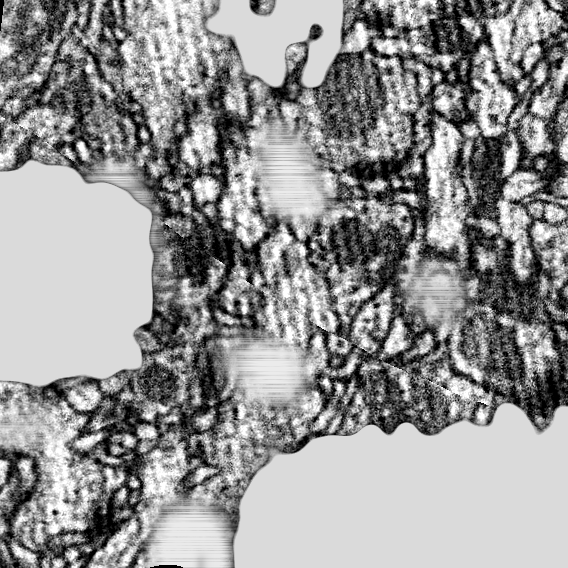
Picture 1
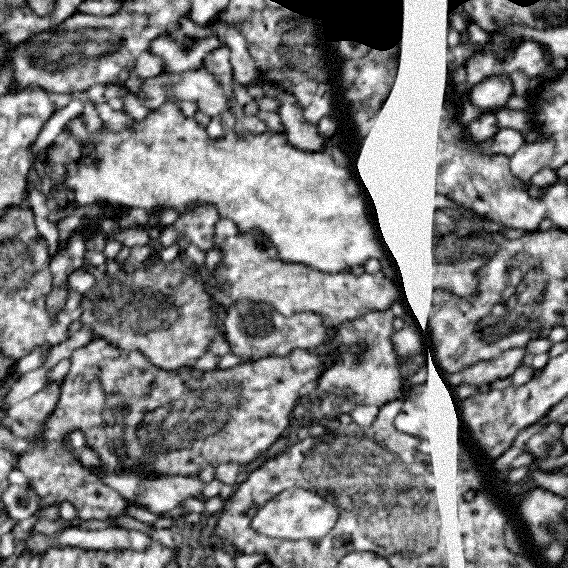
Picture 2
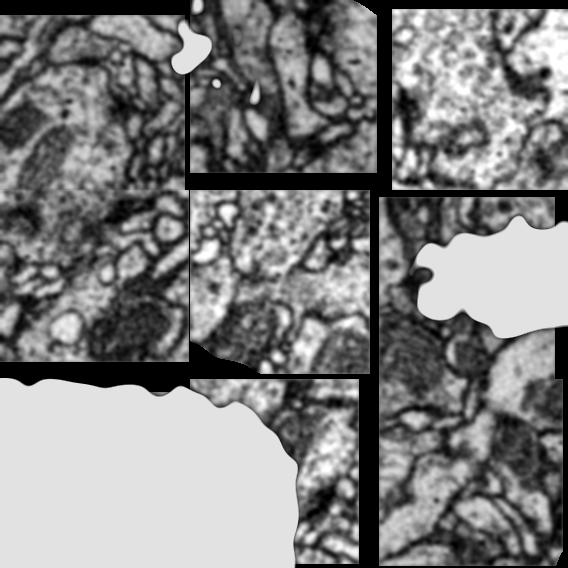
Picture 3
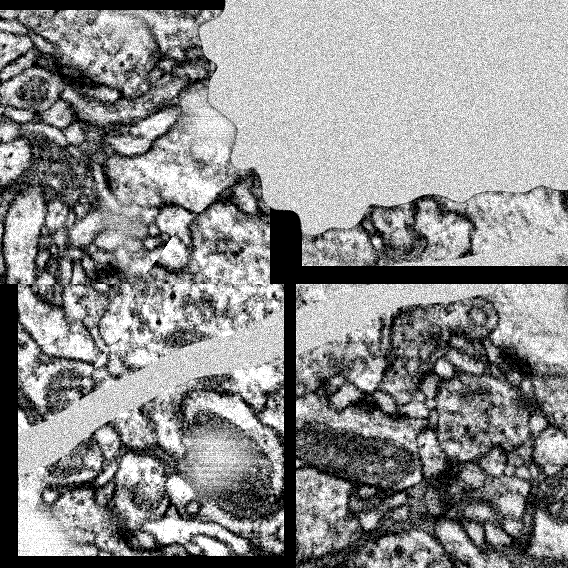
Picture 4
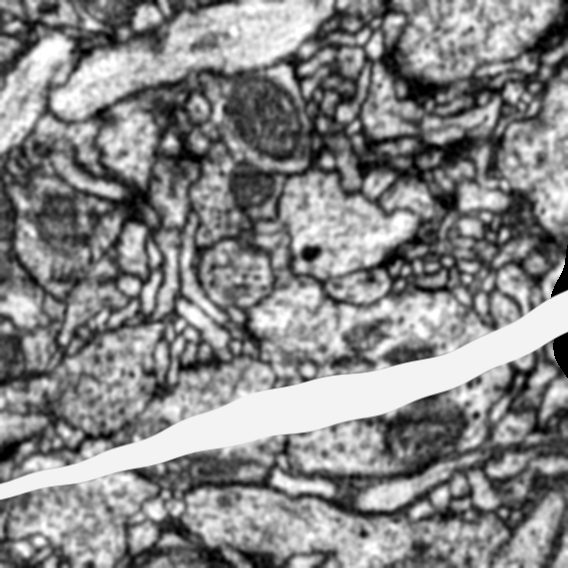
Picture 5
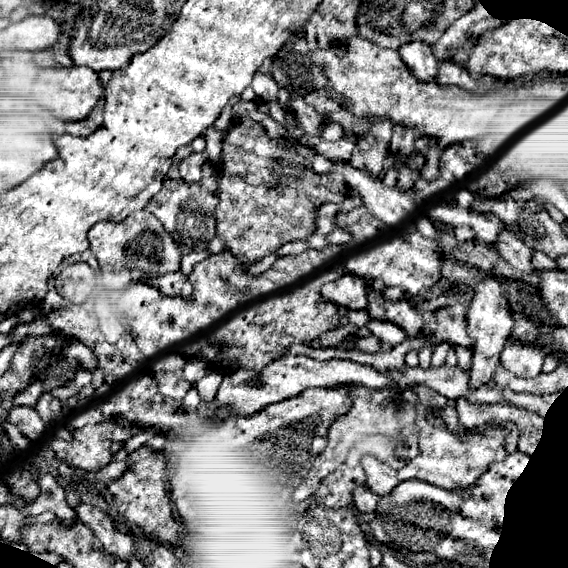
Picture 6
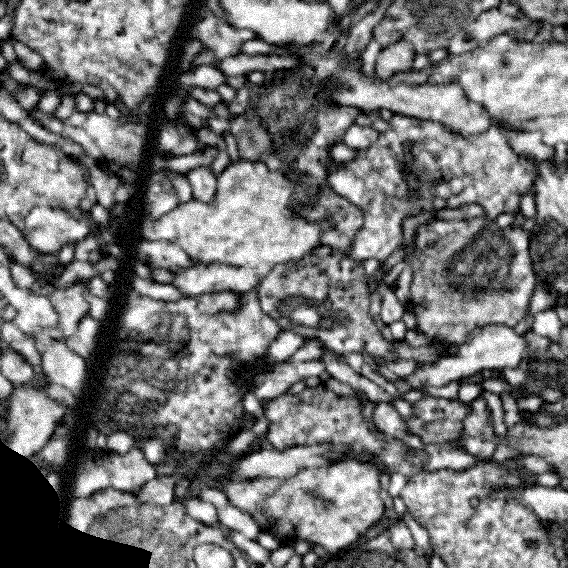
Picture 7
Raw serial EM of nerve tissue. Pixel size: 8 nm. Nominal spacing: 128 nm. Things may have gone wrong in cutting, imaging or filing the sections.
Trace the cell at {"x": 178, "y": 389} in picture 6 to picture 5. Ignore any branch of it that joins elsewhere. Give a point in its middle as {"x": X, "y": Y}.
{"x": 219, "y": 338}

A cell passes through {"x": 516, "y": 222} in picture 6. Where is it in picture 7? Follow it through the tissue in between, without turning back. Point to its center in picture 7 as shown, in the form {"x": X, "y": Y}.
{"x": 67, "y": 106}

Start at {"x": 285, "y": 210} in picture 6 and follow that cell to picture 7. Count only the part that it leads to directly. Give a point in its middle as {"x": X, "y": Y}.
{"x": 290, "y": 127}

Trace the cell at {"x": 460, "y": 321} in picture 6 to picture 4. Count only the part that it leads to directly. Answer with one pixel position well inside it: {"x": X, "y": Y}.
{"x": 57, "y": 214}

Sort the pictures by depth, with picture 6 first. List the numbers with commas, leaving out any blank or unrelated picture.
6, 4, 3, 5, 7, 1, 2

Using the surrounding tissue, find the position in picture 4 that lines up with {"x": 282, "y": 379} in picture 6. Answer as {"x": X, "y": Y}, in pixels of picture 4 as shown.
{"x": 218, "y": 326}

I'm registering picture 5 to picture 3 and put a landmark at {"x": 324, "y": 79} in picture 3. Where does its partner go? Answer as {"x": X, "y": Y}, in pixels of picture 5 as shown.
{"x": 539, "y": 120}

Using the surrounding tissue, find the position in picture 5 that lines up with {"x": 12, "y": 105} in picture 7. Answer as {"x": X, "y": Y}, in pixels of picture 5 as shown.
{"x": 564, "y": 88}

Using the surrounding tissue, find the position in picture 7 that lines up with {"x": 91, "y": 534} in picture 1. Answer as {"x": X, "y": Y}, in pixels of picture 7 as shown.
{"x": 30, "y": 73}

